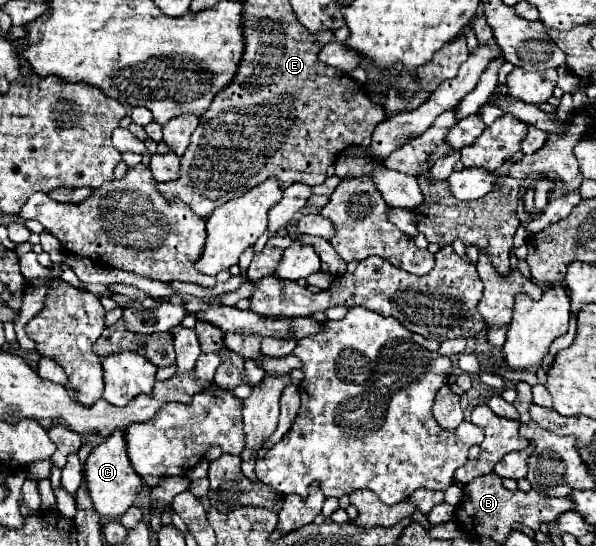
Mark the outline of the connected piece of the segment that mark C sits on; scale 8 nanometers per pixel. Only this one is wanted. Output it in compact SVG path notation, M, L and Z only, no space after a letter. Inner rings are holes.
M116 429L108 439L104 439L94 451L90 453L84 469L84 477L88 483L88 491L94 503L94 509L104 515L104 517L120 517L132 507L138 491L142 489L142 477L134 471L130 459L128 459L128 449L126 449L126 439L124 439L124 429Z

